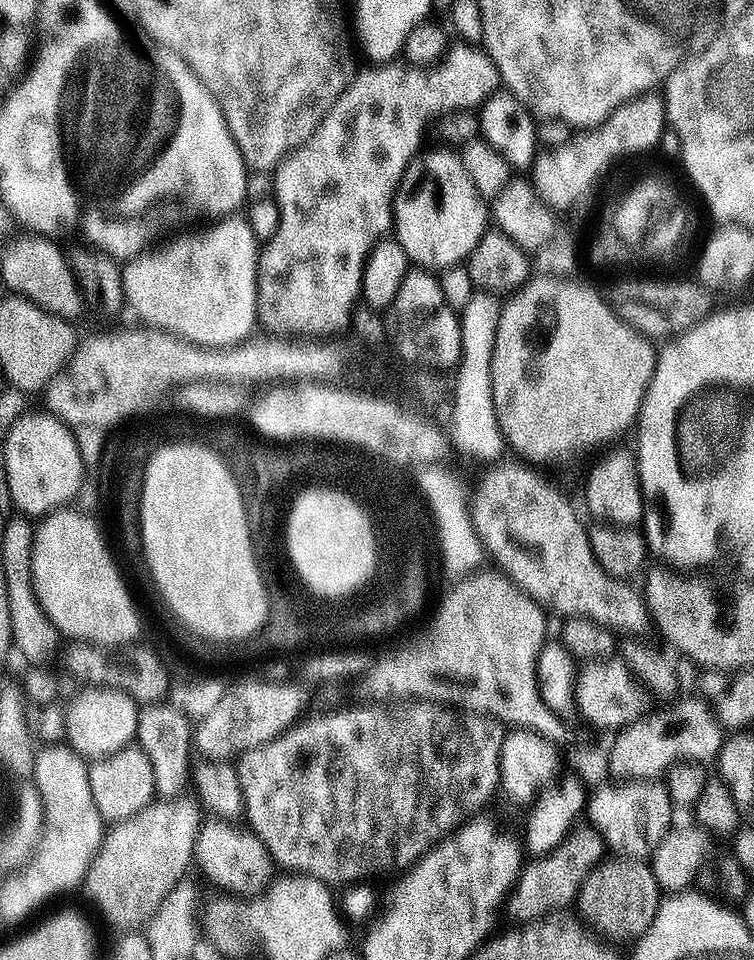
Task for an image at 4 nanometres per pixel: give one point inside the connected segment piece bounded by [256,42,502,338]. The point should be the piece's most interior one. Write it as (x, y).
(335, 194)

